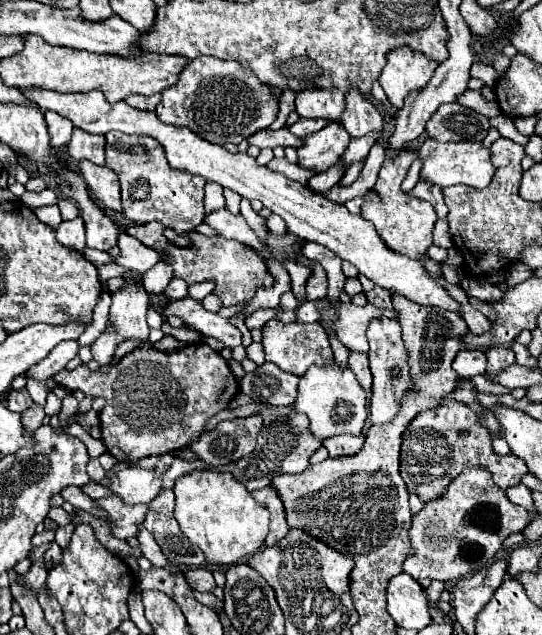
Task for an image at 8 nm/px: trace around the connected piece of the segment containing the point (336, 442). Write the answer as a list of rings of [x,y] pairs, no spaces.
[[[336,435],[324,441],[324,447],[328,449],[330,457],[344,457],[344,455],[356,455],[364,445],[364,435]]]

